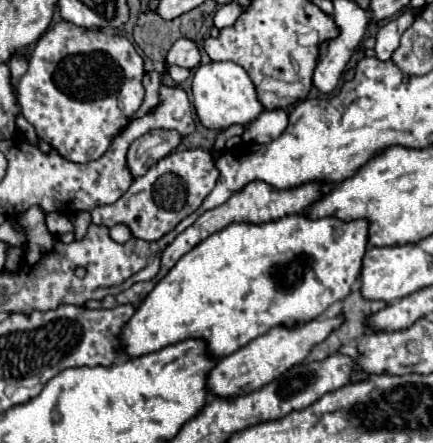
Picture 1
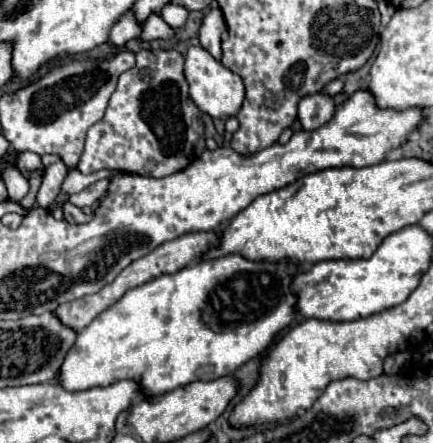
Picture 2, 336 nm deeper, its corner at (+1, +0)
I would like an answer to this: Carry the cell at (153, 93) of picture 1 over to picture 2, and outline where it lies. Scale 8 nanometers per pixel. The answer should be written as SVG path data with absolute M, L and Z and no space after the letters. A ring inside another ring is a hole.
M175 49L137 53L137 65L119 77L105 117L87 133L85 151L77 165L81 173L87 175L107 167L137 175L167 177L189 165L187 153L203 135L203 121L189 97L183 65L185 57Z

